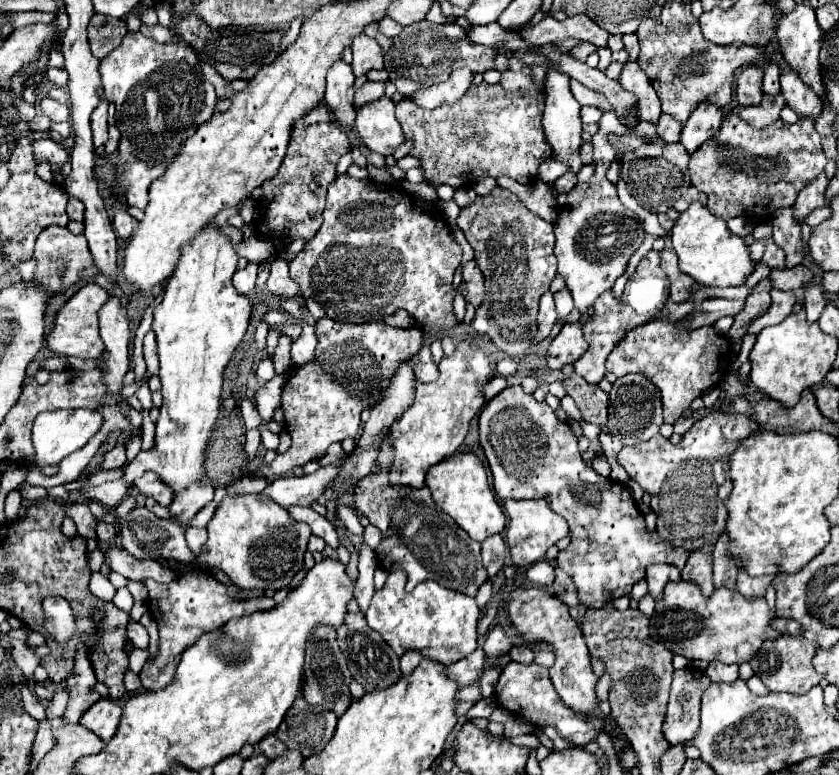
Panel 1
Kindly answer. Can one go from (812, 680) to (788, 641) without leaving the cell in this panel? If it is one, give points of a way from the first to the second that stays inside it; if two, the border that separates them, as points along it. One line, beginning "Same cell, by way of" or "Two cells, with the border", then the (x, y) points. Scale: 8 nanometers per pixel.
Same cell, by way of (804, 659)

